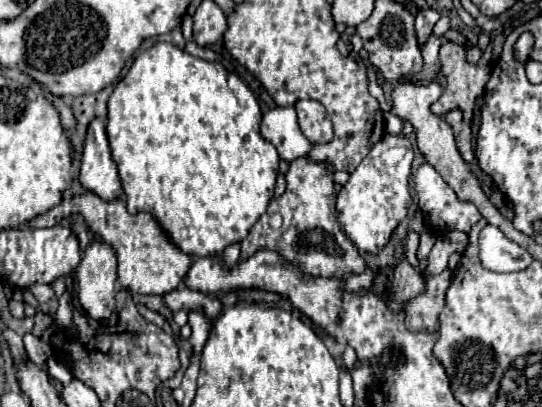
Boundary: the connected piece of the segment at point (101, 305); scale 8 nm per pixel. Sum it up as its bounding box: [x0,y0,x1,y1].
[76,242,116,320]

